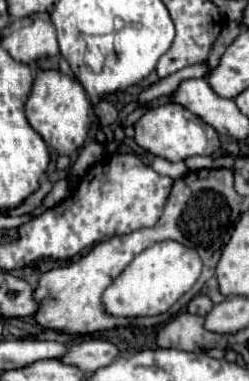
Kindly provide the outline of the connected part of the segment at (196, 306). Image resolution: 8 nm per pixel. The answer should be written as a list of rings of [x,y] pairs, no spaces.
[[[197,295],[197,297],[193,297],[191,303],[187,305],[187,311],[189,311],[189,313],[201,315],[201,317],[205,317],[211,309],[213,309],[213,303],[211,303],[211,299],[209,299],[207,295]]]

